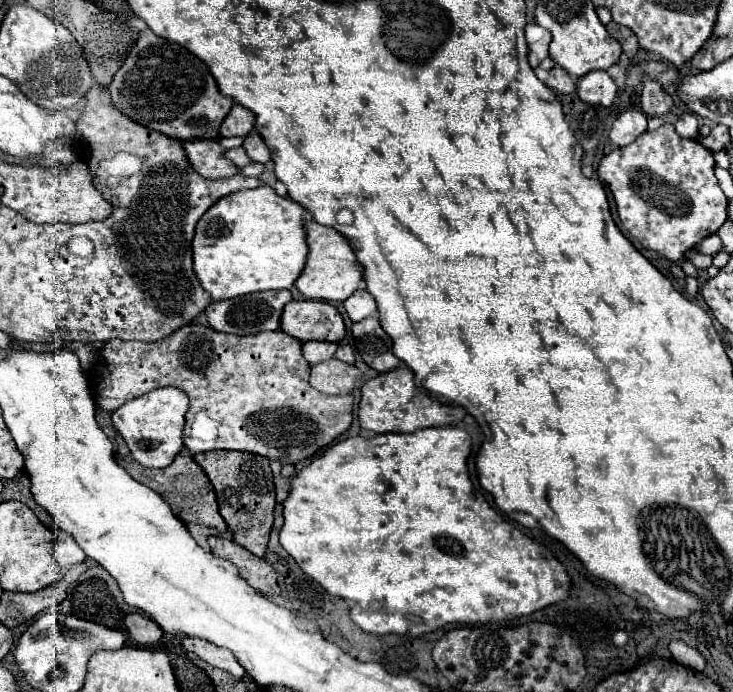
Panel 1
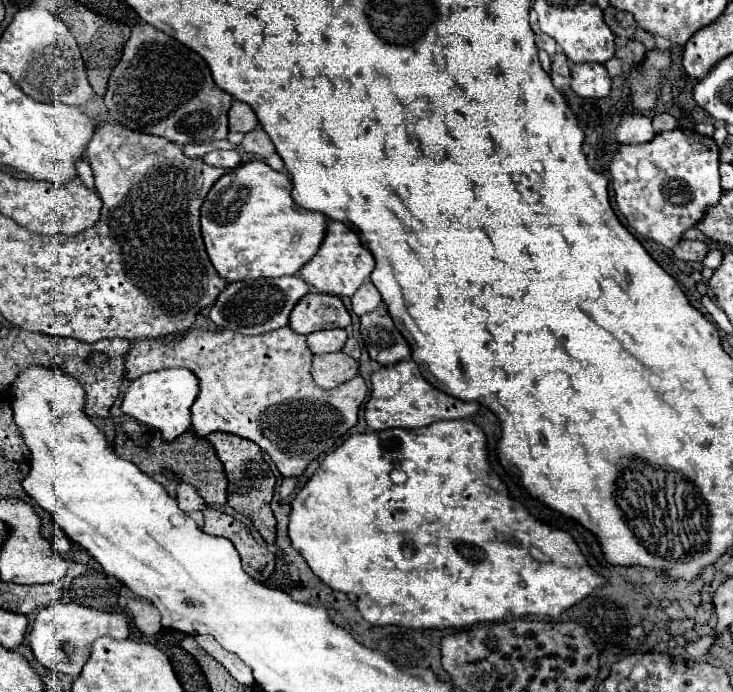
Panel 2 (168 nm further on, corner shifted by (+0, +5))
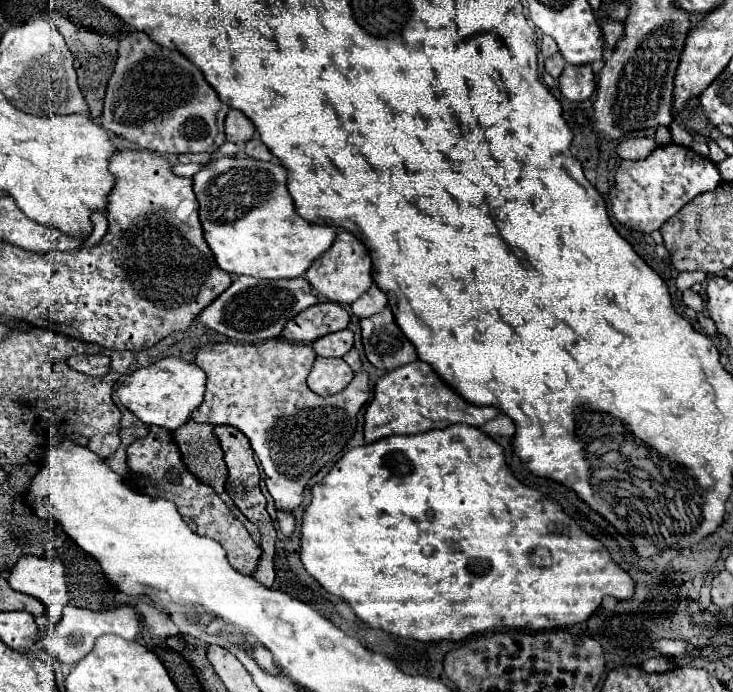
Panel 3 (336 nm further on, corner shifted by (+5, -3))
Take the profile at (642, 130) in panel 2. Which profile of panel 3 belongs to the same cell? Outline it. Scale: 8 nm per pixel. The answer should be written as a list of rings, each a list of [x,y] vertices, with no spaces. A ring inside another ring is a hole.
[[[631,138],[617,146],[617,152],[625,160],[643,160],[657,148],[657,142],[651,138]]]

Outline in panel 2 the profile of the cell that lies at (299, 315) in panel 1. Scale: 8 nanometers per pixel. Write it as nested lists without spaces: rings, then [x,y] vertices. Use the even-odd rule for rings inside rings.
[[[306,294],[290,312],[290,328],[298,334],[310,334],[324,328],[346,328],[350,314],[338,296]]]

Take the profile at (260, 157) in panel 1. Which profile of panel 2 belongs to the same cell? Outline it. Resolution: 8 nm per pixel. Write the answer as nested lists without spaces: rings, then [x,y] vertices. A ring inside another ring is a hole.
[[[256,128],[256,130],[248,132],[242,140],[242,148],[244,148],[244,152],[260,156],[260,158],[268,158],[270,154],[276,152],[272,140],[268,138],[266,132],[262,132],[262,128]]]

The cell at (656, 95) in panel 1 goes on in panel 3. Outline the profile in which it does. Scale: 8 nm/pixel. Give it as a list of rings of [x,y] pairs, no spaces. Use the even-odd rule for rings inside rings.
[[[609,18],[599,20],[599,24],[601,24],[601,30],[603,30],[607,46],[611,48],[613,44],[617,44],[617,40],[623,36],[623,24],[619,20],[609,20]]]

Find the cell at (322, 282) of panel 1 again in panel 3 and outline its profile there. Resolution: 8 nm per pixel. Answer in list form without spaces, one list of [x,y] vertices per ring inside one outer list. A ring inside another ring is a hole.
[[[339,232],[335,244],[311,264],[311,268],[305,272],[305,278],[311,282],[313,290],[317,290],[327,300],[339,304],[351,304],[373,286],[371,256],[365,244],[357,240],[351,232]]]

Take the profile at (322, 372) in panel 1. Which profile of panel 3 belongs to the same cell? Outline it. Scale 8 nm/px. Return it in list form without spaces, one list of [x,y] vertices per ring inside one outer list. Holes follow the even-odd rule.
[[[317,358],[309,372],[307,384],[319,396],[331,396],[341,392],[353,376],[353,370],[343,358]]]

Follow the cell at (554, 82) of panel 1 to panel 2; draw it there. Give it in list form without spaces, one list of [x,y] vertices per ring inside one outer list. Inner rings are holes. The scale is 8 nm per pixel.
[[[562,52],[554,54],[554,58],[552,58],[552,72],[562,74],[562,76],[570,76],[570,62],[568,62],[568,58]]]

